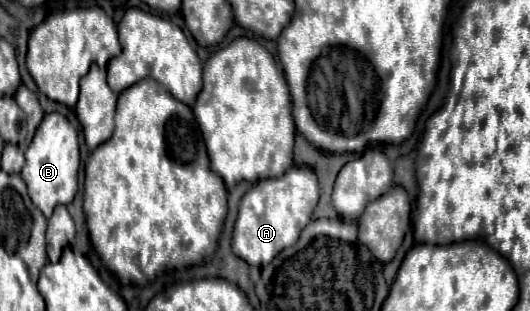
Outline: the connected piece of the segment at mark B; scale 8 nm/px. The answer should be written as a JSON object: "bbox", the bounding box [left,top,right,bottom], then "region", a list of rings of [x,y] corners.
{"bbox":[20,113,80,219],"region":[[[48,113],[48,115],[44,115],[40,127],[36,129],[36,135],[34,135],[32,143],[28,145],[24,157],[26,157],[26,165],[22,167],[20,177],[24,179],[24,183],[28,187],[28,195],[30,195],[32,203],[48,219],[56,205],[70,205],[78,191],[78,183],[76,183],[76,175],[78,175],[78,167],[80,167],[78,133],[64,115]]]}

